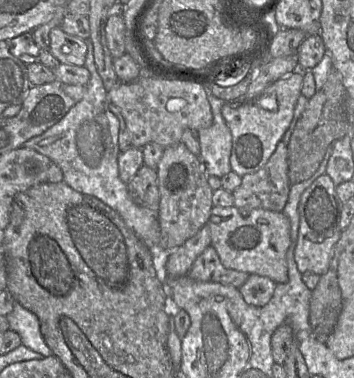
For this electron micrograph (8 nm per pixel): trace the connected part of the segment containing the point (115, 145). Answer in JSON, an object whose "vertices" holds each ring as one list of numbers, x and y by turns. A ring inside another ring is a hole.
{"vertices":[[88,40,84,66,89,70,90,79,86,85,86,92,83,98,76,103,60,121,58,121,55,125,47,129,42,134,26,141,22,147,30,148,49,157,62,170,63,181,67,185,80,193,99,199,111,209,116,211,123,219,125,224,150,250,156,250,158,249,160,242,160,225,157,214,154,214,149,209,138,206,130,197,127,184,124,183,119,177,119,121,109,109,110,100,95,64,93,45]]}

